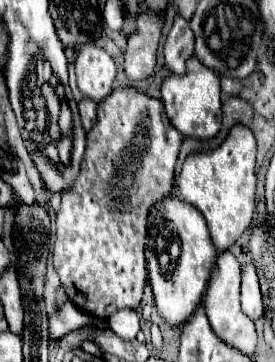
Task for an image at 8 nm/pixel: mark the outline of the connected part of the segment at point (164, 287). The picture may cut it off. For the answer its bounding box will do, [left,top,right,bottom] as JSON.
[145,196,215,326]

